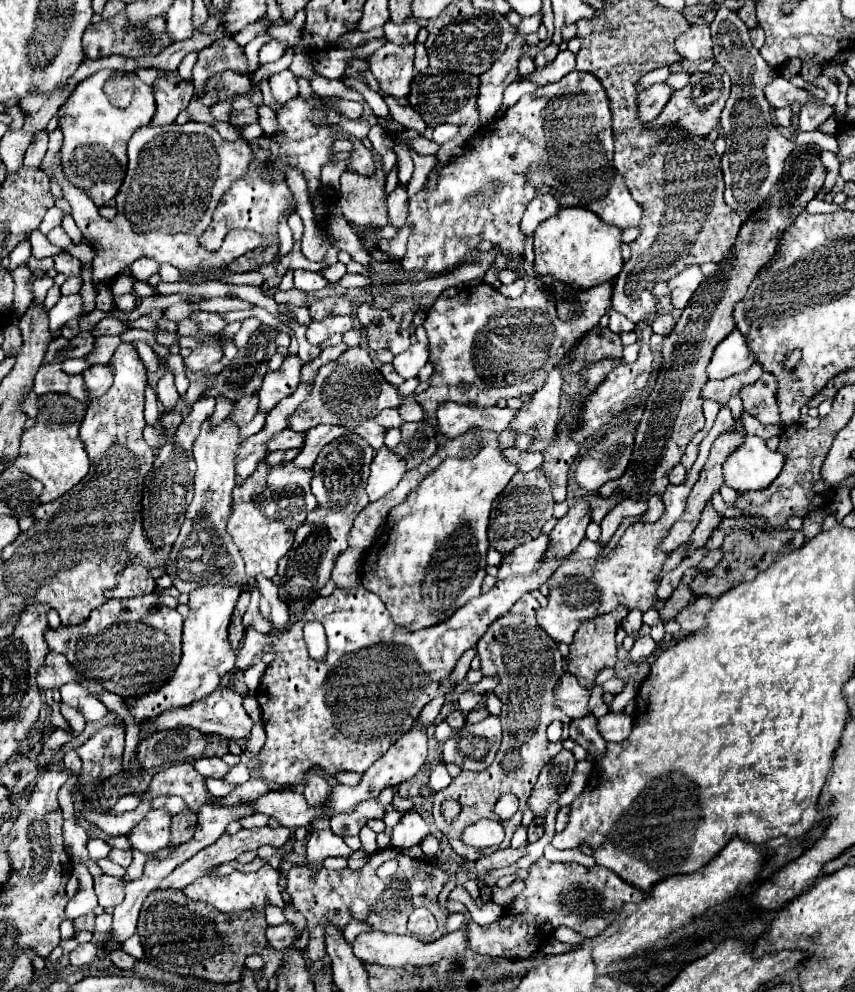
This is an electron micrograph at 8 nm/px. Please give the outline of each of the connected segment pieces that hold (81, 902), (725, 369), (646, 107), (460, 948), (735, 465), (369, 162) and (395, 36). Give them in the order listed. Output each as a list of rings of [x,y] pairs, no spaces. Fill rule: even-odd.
[[[76,864],[76,870],[78,874],[78,880],[80,880],[80,890],[70,898],[68,906],[66,906],[66,918],[68,920],[76,920],[78,916],[84,916],[88,912],[92,912],[98,902],[96,902],[96,894],[94,894],[94,888],[92,888],[92,876],[86,868],[86,864]]]
[[[734,330],[728,338],[716,348],[710,364],[708,364],[708,378],[710,380],[724,380],[734,374],[746,372],[754,364],[754,352],[744,340],[744,334]]]
[[[662,82],[662,84],[654,84],[646,90],[642,90],[638,94],[638,112],[640,112],[640,120],[642,122],[652,122],[658,114],[663,110],[664,104],[668,102],[668,98],[672,96],[674,88],[671,88]]]
[[[462,930],[458,932],[450,932],[444,934],[438,940],[426,942],[426,940],[418,940],[416,936],[394,936],[394,934],[386,934],[386,932],[368,932],[368,934],[360,934],[352,948],[356,958],[360,958],[366,964],[378,964],[378,966],[404,966],[404,964],[418,964],[418,966],[426,966],[426,964],[436,964],[442,958],[452,958],[452,956],[462,956],[468,950],[468,936],[462,934]]]
[[[748,436],[724,462],[724,480],[736,492],[764,490],[782,472],[784,454],[770,450],[758,436]]]
[[[346,136],[346,138],[352,140],[352,144],[354,144],[348,170],[358,172],[358,174],[362,174],[362,176],[372,176],[372,174],[374,174],[374,168],[376,168],[376,166],[374,166],[374,160],[372,160],[372,152],[370,152],[360,140],[356,140],[354,136]]]
[[[410,16],[406,22],[400,22],[400,24],[394,24],[392,20],[388,20],[384,24],[384,36],[388,40],[392,40],[394,44],[412,44],[416,42],[416,34],[418,34],[420,26],[418,26],[418,18],[416,16]]]

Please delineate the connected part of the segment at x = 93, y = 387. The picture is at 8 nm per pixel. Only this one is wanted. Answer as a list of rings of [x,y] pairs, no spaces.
[[[96,364],[92,368],[86,368],[82,372],[82,378],[84,378],[86,392],[88,392],[88,400],[84,402],[86,408],[92,404],[92,400],[102,396],[112,386],[112,372],[108,364]]]

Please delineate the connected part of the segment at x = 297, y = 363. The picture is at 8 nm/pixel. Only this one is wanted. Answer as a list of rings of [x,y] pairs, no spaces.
[[[290,354],[284,358],[284,364],[278,370],[268,372],[268,376],[264,376],[264,384],[258,392],[262,412],[270,412],[282,398],[290,396],[298,388],[300,370],[302,360],[298,358],[298,354]]]

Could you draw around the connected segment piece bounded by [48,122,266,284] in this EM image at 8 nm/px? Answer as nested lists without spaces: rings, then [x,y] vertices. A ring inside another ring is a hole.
[[[186,122],[182,126],[178,124],[170,124],[164,128],[154,128],[154,126],[144,126],[138,128],[138,132],[130,138],[128,142],[128,192],[118,192],[116,194],[116,218],[112,221],[104,220],[98,212],[96,205],[88,194],[83,192],[78,186],[74,186],[66,176],[64,176],[64,168],[60,162],[60,152],[56,154],[56,162],[48,168],[48,174],[60,184],[64,198],[68,200],[70,208],[72,208],[72,218],[76,222],[76,226],[82,230],[82,234],[92,242],[92,248],[96,252],[92,260],[92,280],[94,284],[110,284],[116,276],[120,276],[126,268],[130,268],[130,264],[138,258],[154,258],[158,262],[168,262],[172,266],[176,266],[182,274],[184,272],[200,272],[200,270],[222,270],[226,268],[230,262],[234,262],[236,258],[244,256],[246,252],[256,250],[258,246],[266,246],[266,238],[254,230],[230,230],[222,242],[222,246],[216,252],[206,250],[200,244],[200,236],[206,232],[206,228],[212,222],[212,214],[216,210],[216,204],[220,202],[220,198],[224,196],[224,192],[232,186],[232,182],[236,182],[238,178],[244,178],[248,174],[250,162],[254,160],[254,150],[242,142],[228,142],[224,140],[216,128],[208,126],[208,124],[198,124],[198,122]],[[146,156],[162,162],[162,164],[146,164]],[[136,176],[154,176],[158,178],[156,184],[150,186],[148,182],[144,184],[140,178]]]

